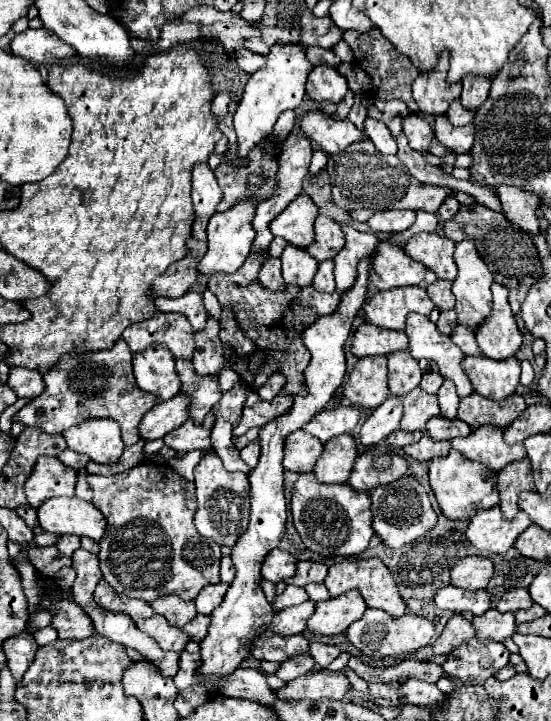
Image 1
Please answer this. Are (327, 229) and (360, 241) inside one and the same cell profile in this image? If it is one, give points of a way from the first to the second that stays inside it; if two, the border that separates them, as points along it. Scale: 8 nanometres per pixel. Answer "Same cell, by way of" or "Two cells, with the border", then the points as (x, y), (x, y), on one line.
Two cells, with the border (333, 260), (334, 256), (336, 256), (336, 254), (340, 252), (340, 250), (344, 247), (345, 244), (344, 232), (342, 232), (339, 223)

